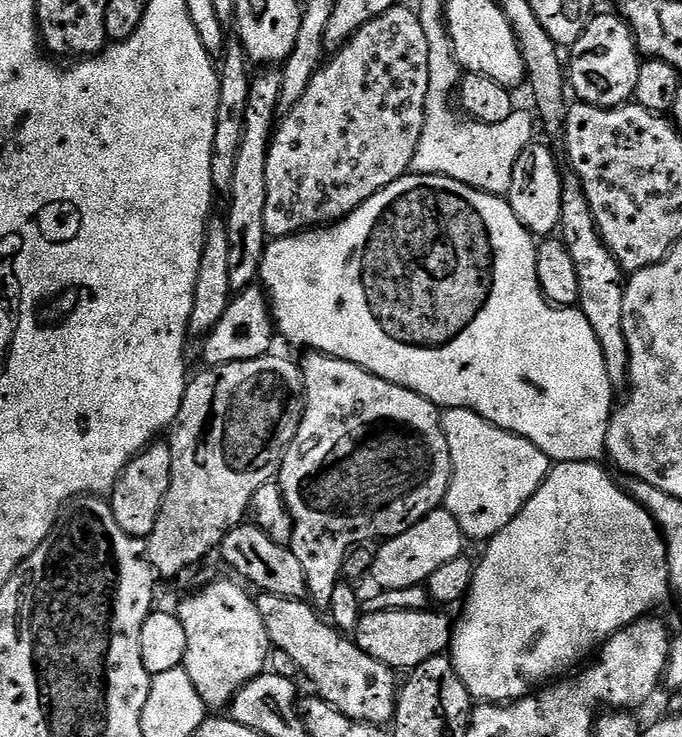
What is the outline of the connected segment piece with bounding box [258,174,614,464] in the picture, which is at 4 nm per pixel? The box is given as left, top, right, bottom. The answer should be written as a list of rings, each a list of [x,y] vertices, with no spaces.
[[[409,174],[378,190],[378,194],[362,202],[362,206],[331,226],[320,226],[295,236],[273,239],[265,247],[258,280],[272,309],[275,331],[279,335],[281,332],[290,343],[301,344],[304,350],[324,352],[328,356],[337,356],[339,360],[354,362],[378,378],[394,382],[426,398],[441,410],[469,408],[494,426],[526,438],[538,446],[538,450],[542,450],[549,461],[556,464],[600,462],[608,451],[606,434],[614,411],[614,389],[608,377],[608,367],[602,358],[602,346],[598,346],[598,338],[594,330],[590,330],[590,322],[586,322],[579,307],[553,306],[544,297],[538,282],[537,247],[532,233],[522,226],[505,197],[492,196],[489,192],[471,188],[454,178]]]

